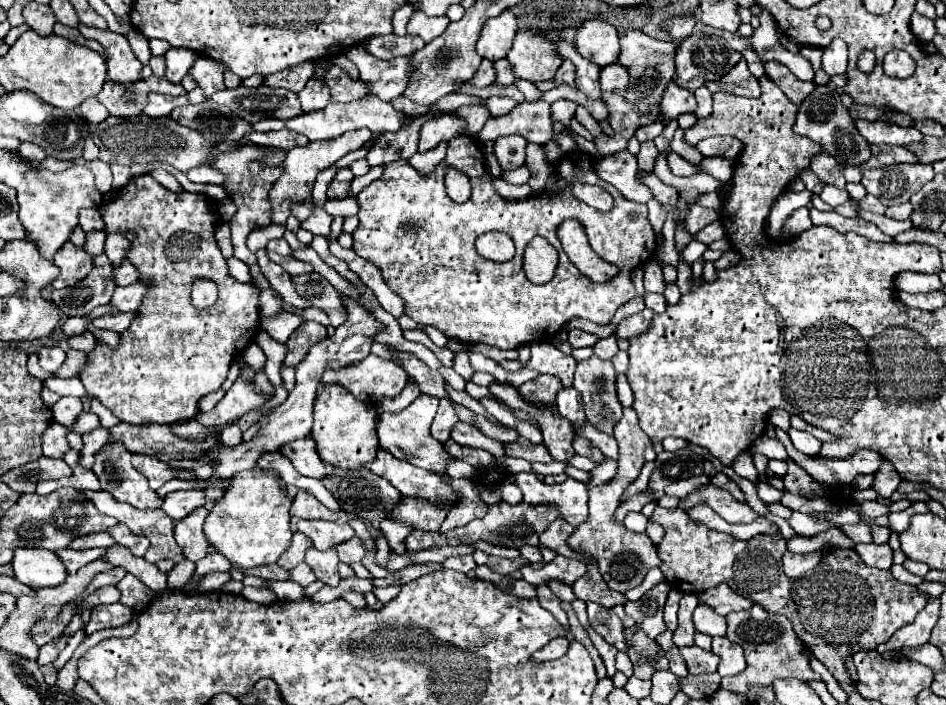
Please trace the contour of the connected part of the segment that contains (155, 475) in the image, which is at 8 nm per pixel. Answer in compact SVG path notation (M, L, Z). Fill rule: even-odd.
M133 454L133 466L147 476L149 486L153 490L157 490L161 484L173 480L179 470L185 470L185 468L171 466L167 462L159 462L159 458L157 460L155 458L143 458L143 454Z

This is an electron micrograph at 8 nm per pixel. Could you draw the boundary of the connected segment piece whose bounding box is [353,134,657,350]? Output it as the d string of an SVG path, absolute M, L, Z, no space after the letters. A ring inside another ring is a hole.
M467 134L455 136L449 140L445 160L431 174L427 174L427 176L419 174L409 162L391 162L385 166L383 176L379 180L371 182L367 188L363 188L357 194L359 226L353 232L353 250L361 258L365 258L367 262L375 264L381 270L387 286L397 296L403 298L405 314L409 318L413 318L417 324L433 326L439 332L443 332L447 338L459 340L463 344L483 342L489 346L497 346L499 350L511 350L511 348L519 348L523 344L533 344L539 340L551 342L555 338L555 334L571 318L587 318L595 324L609 324L611 318L615 316L617 308L635 298L635 286L631 282L631 270L649 262L657 250L657 236L655 236L655 232L647 220L647 206L635 204L635 202L623 198L623 194L619 194L619 190L615 190L615 186L603 182L595 174L591 156L583 154L579 150L567 152L561 158L561 162L557 162L557 174L567 182L567 188L557 190L557 192L543 190L543 192L531 194L527 200L503 200L491 186L491 176L485 168L485 154L483 154L479 140L467 138ZM445 166L453 166L453 168L457 168L469 176L471 186L473 186L473 194L465 204L457 204L445 194L445 186L443 186ZM575 182L599 184L601 188L609 190L609 194L615 200L613 210L611 212L599 212L599 210L587 206L585 202L577 200L575 194L571 192L571 184L575 184ZM631 214L637 214L637 218L631 220L629 218ZM565 220L579 220L581 226L585 228L585 234L589 238L593 252L597 256L601 256L605 262L617 266L617 274L609 282L595 284L585 274L581 274L577 270L577 266L567 258L567 254L563 252L561 242L557 238L557 228ZM485 232L509 234L511 240L515 242L515 248L517 248L513 260L493 262L493 260L479 256L475 250L475 240L479 234L485 234ZM535 236L543 236L545 240L549 240L559 250L559 264L555 268L555 276L543 286L531 284L529 278L525 276L525 270L523 270L525 246Z

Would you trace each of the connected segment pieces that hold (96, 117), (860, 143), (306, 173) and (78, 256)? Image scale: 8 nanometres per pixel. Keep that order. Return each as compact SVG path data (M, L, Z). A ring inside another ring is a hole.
M87 98L79 106L79 114L83 114L83 118L87 118L89 124L99 124L99 122L103 122L109 116L107 110L105 110L105 106L101 106L97 98Z
M817 86L813 94L809 94L801 102L793 130L795 134L807 136L817 144L821 144L823 150L827 150L841 166L861 166L863 162L867 162L867 158L871 158L871 148L867 140L855 130L855 120L843 108L839 100L839 92L829 90L827 86Z
M353 130L353 132L347 132L335 140L329 140L329 142L311 142L303 148L293 148L287 152L287 158L285 158L285 170L283 170L283 176L275 182L275 186L269 190L269 202L271 202L271 224L279 224L279 226L285 226L285 220L289 216L289 204L287 204L287 196L295 196L297 200L303 200L303 202L313 202L311 200L311 188L313 188L313 182L315 182L315 176L317 172L333 166L339 158L343 158L347 152L351 150L357 150L361 148L369 138L371 138L371 130Z
M65 242L63 248L55 252L53 262L61 270L57 280L51 284L53 288L75 286L79 280L83 280L91 272L91 266L93 266L93 258L83 248L73 246L71 242Z

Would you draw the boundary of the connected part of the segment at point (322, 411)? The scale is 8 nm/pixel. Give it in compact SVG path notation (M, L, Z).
M331 384L323 386L323 390L317 394L313 416L315 422L311 436L317 442L317 452L323 458L323 462L351 470L351 468L361 468L363 464L375 458L375 452L379 448L375 432L375 420L377 420L375 406L367 406L365 402L359 402L349 390L343 390L343 386Z

